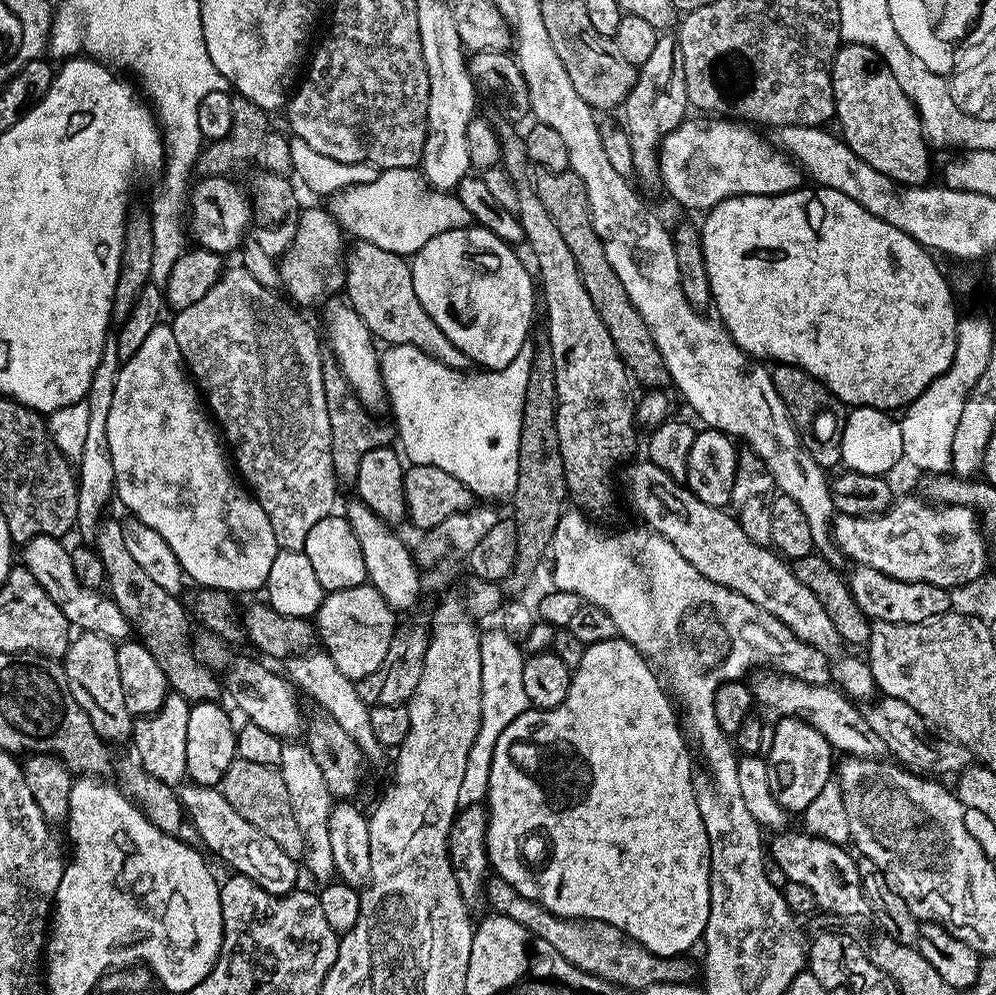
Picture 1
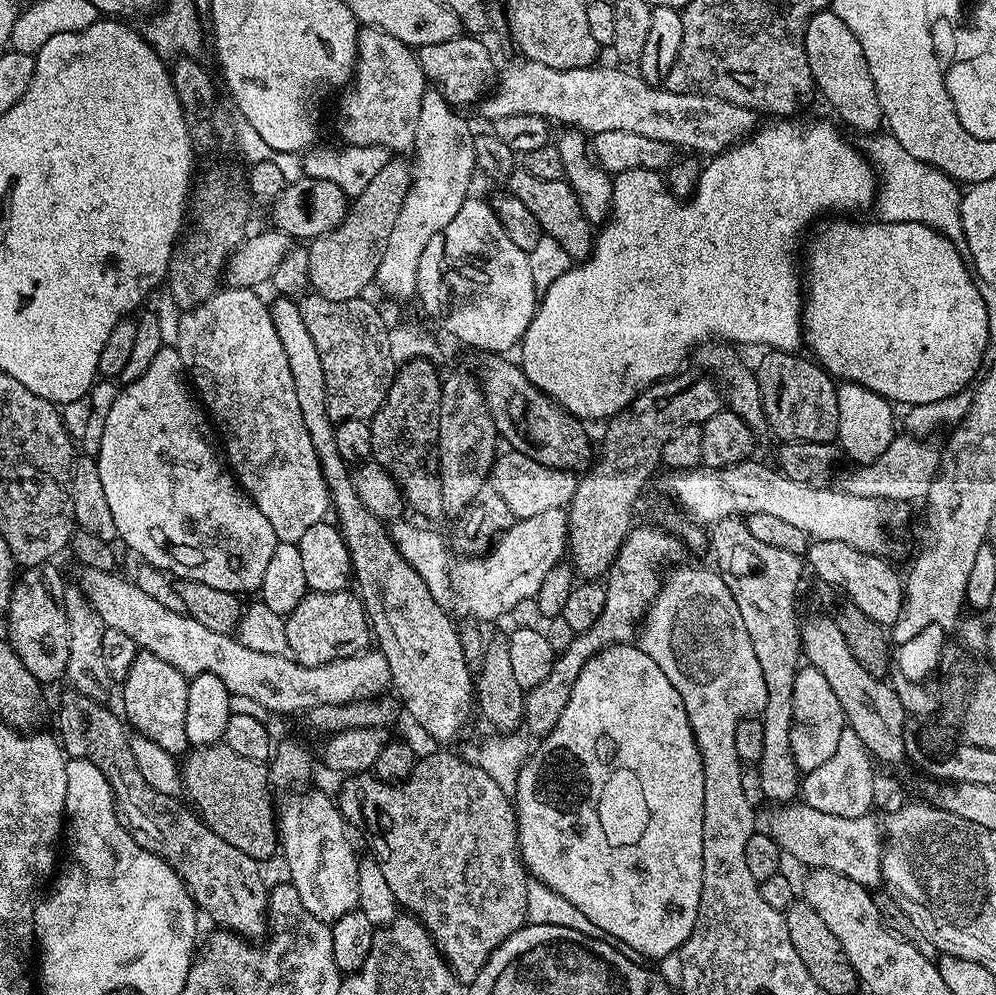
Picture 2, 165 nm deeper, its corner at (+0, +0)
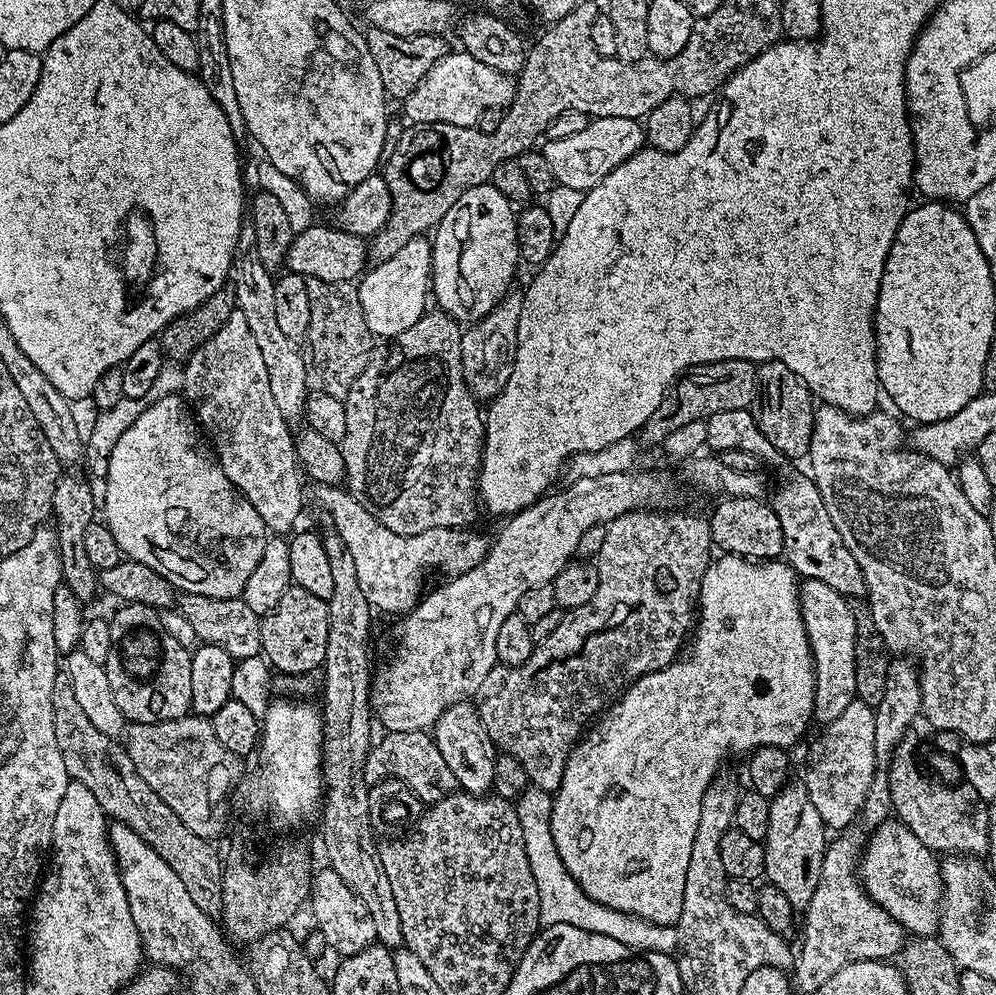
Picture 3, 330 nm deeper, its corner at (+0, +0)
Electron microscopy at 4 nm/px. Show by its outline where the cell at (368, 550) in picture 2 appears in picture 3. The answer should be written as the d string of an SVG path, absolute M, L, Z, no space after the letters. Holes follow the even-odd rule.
M461 702L447 708L436 722L434 739L446 766L450 766L450 774L454 774L457 785L463 791L469 792L472 796L482 796L493 791L494 768L498 749L493 744L490 734L486 734L486 726L482 726L480 715L476 712L475 703Z

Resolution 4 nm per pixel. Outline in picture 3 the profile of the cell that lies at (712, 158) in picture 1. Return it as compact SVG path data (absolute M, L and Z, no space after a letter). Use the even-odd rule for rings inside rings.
M597 116L589 119L586 130L570 134L570 138L548 140L542 151L557 185L570 186L573 190L585 193L589 188L598 186L598 182L602 182L602 178L606 178L614 166L622 166L626 158L640 151L645 144L645 125L641 121Z

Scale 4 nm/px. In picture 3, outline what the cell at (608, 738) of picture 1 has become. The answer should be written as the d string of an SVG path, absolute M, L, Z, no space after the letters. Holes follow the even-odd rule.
M721 555L708 565L702 578L700 600L702 608L704 604L704 636L693 642L688 657L686 652L683 658L666 665L662 670L646 674L629 684L619 699L595 721L594 726L587 729L586 735L569 752L568 760L564 763L562 780L552 798L550 818L554 846L558 846L558 854L566 870L570 870L570 874L576 879L578 886L582 886L587 896L594 898L594 902L602 906L610 906L610 910L646 918L646 922L673 926L682 914L682 900L686 894L686 868L690 866L690 850L694 846L694 834L698 830L698 814L702 814L702 798L713 780L717 779L719 772L716 771L719 770L728 748L744 752L743 754L751 753L753 748L762 746L778 746L792 750L799 742L800 735L807 730L808 723L812 724L814 720L813 658L807 630L804 629L803 614L800 613L798 573L793 570L792 565L780 558L757 562L742 556Z

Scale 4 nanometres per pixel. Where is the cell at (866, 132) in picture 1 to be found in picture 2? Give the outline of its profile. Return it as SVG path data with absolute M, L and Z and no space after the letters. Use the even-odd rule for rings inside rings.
M831 10L814 14L806 26L804 45L813 85L828 99L829 106L854 131L864 132L863 134L879 133L882 128L882 113L874 78L870 74L866 54L862 54L862 46L858 38L854 38L850 26L846 26L846 22L842 22L842 18L838 18Z

